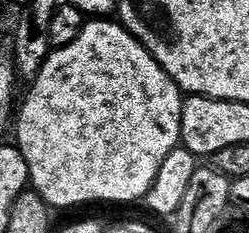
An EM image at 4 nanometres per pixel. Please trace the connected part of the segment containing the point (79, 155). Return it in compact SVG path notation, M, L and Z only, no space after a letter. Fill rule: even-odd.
M92 19L87 22L82 34L70 45L55 48L42 64L34 87L22 115L22 154L28 159L30 180L33 188L42 196L47 205L58 209L74 209L77 205L90 205L93 201L138 201L149 193L162 164L171 151L179 148L182 139L182 107L184 93L180 86L162 70L160 62L152 56L150 50L126 28L125 24L113 25L110 19Z

